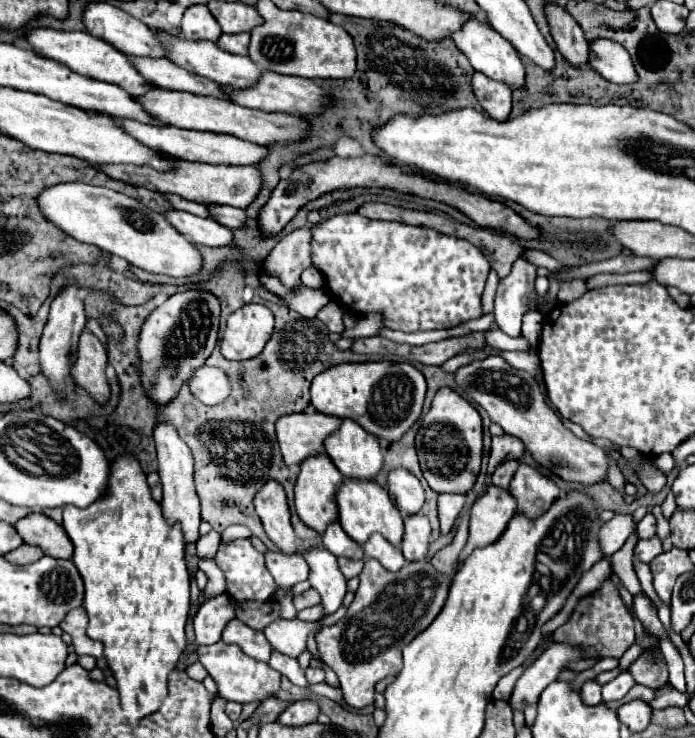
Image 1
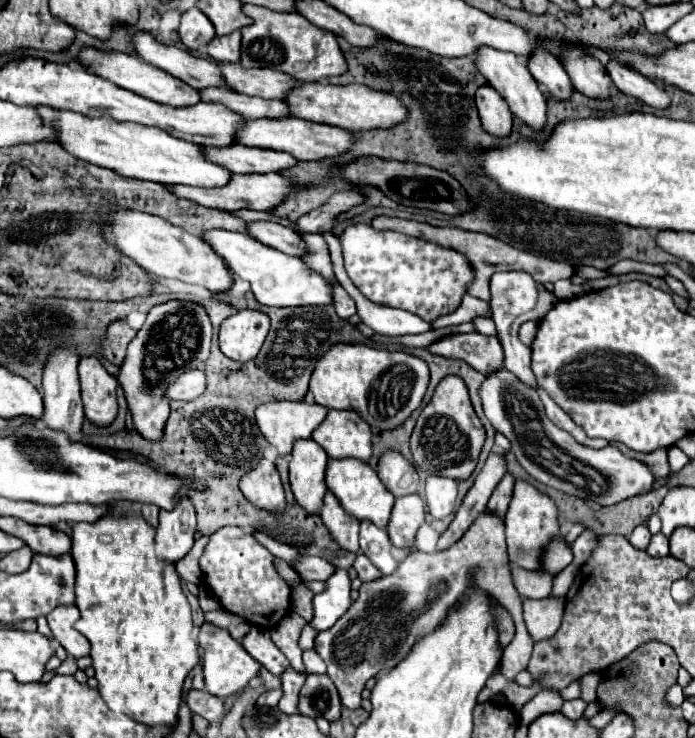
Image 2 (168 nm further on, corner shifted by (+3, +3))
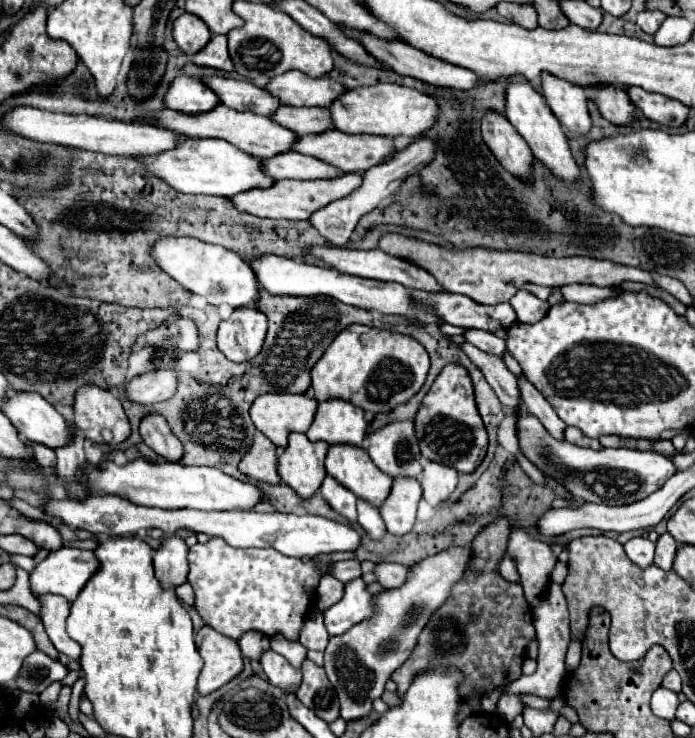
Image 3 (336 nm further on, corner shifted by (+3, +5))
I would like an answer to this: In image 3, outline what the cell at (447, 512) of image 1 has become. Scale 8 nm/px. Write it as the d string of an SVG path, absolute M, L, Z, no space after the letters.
M424 460L424 472L422 472L420 484L422 484L422 490L424 490L424 500L430 506L438 508L456 490L458 472L450 466L442 466L442 464Z

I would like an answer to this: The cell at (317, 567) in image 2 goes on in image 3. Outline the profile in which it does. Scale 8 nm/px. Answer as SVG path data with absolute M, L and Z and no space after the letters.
M344 560L344 562L334 562L330 568L330 576L338 578L340 582L350 582L352 578L360 576L360 562L358 560Z

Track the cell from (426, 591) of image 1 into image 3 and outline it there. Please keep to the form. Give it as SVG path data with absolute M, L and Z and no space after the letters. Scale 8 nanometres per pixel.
M450 546L408 566L404 586L374 594L374 612L370 618L354 624L340 636L330 636L324 650L324 670L338 692L340 716L344 720L362 718L372 710L372 700L382 696L390 674L408 660L426 622L450 598L452 588L464 578L470 560L470 546Z

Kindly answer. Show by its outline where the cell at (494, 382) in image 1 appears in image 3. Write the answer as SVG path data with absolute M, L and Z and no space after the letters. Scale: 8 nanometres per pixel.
M526 408L516 412L516 434L522 454L538 468L546 478L556 480L574 498L594 504L632 504L642 500L664 486L664 482L676 472L670 458L656 452L640 452L626 448L602 448L590 450L566 440L552 438L552 434L542 426L542 422L530 414Z

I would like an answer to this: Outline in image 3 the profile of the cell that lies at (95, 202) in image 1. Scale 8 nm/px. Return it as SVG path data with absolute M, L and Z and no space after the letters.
M162 236L150 246L150 256L154 262L172 276L186 290L204 296L210 304L228 304L232 308L246 306L258 298L258 282L254 282L254 272L246 262L232 250L216 244L202 242L188 236Z

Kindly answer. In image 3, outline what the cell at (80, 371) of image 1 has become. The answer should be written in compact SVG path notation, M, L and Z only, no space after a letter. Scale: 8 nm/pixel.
M84 384L74 396L74 422L88 440L120 444L130 434L130 424L120 400L110 388Z

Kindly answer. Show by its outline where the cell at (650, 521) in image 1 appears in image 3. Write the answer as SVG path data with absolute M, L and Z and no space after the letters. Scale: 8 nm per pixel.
M636 536L636 538L632 538L632 540L628 540L628 542L624 544L624 550L626 550L628 558L630 558L634 564L638 564L638 566L642 566L642 568L646 568L646 566L652 564L654 544L652 544L648 538Z

